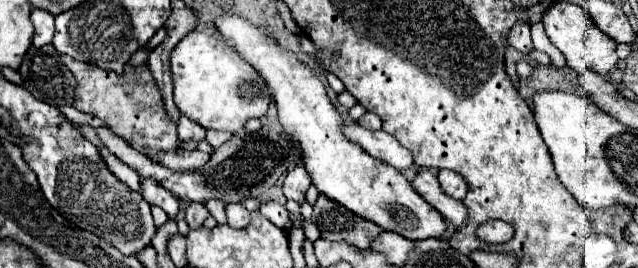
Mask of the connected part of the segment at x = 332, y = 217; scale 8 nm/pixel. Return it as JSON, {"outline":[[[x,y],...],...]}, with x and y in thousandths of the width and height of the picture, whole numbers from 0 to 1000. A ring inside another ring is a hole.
{"outline":[[[505,724],[492,761],[489,821],[498,843],[502,873],[511,881],[514,896],[542,903],[558,925],[577,925],[580,896],[596,873],[596,851],[586,828],[558,806],[555,791],[542,784],[536,761]]]}

